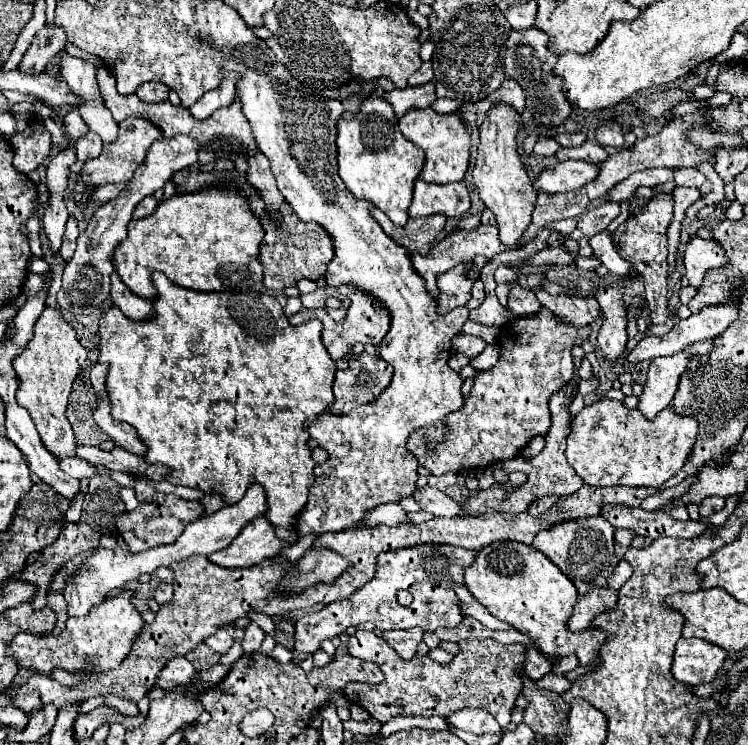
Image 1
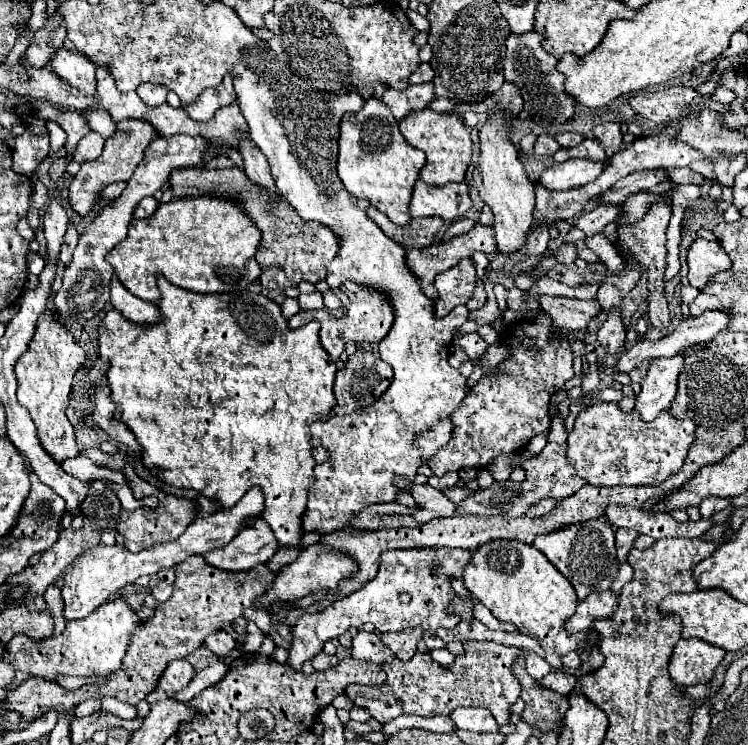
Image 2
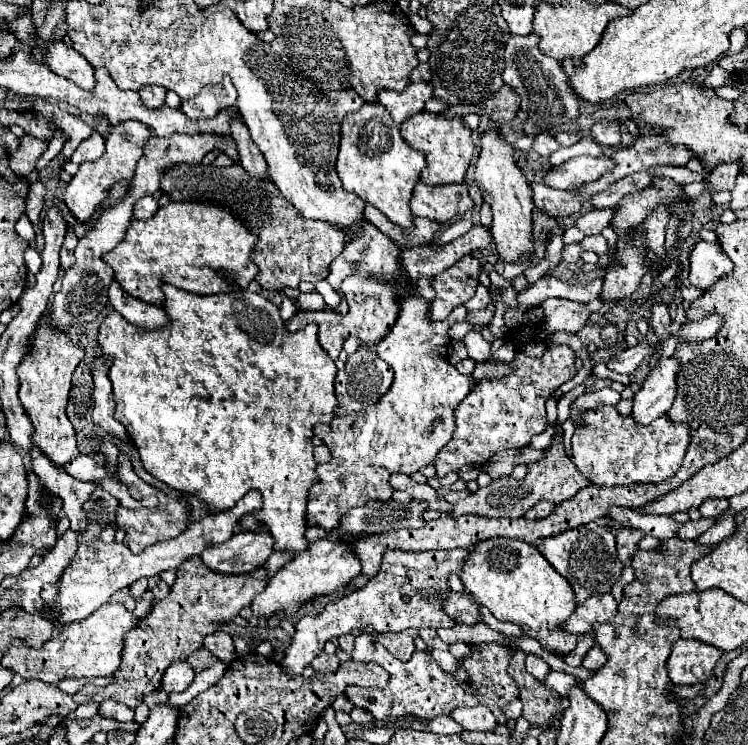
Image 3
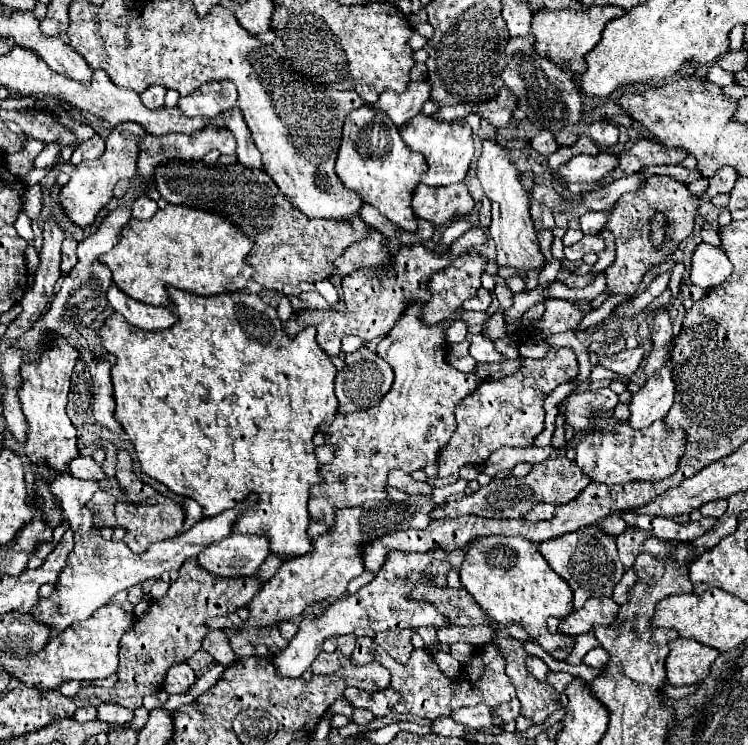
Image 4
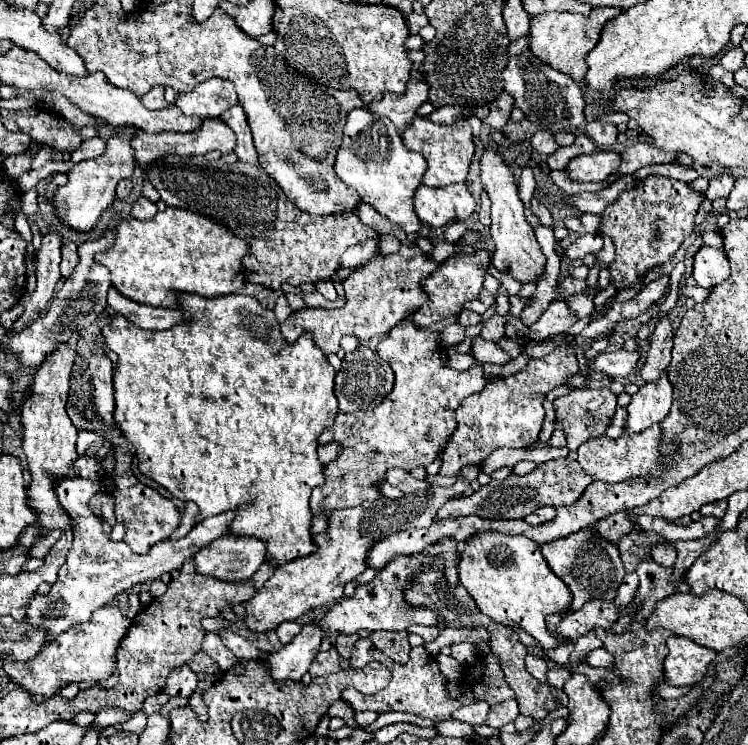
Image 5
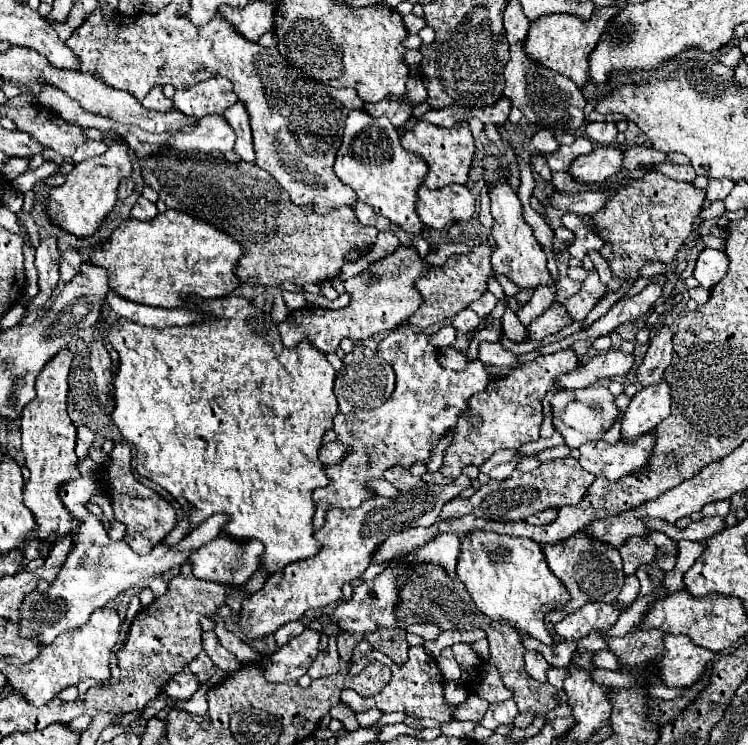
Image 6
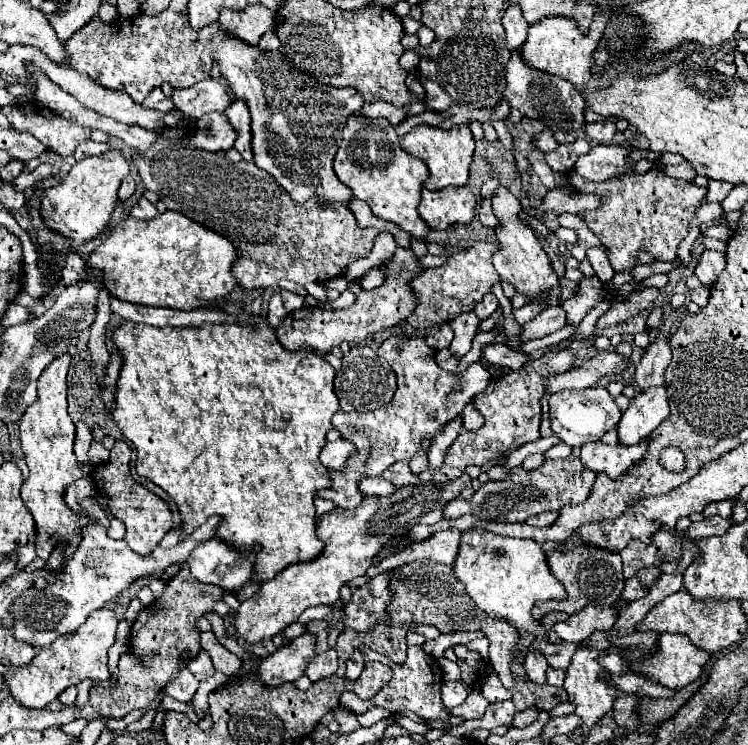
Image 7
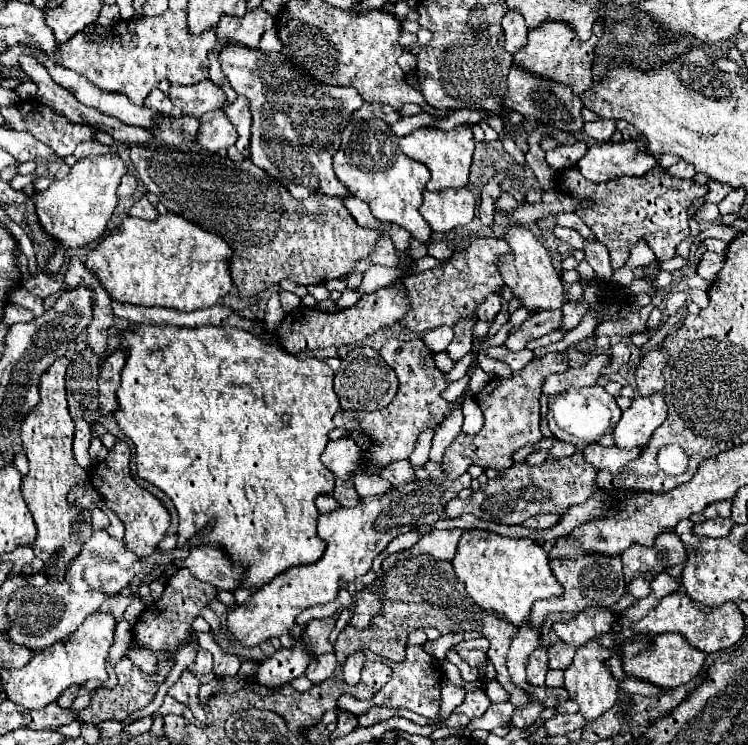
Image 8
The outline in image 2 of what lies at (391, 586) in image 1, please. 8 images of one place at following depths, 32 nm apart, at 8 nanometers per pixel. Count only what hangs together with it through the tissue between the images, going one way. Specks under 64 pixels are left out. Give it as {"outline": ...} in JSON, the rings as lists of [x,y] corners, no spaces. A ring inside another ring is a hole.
{"outline":[[[422,548],[422,550],[386,550],[382,552],[380,570],[374,580],[366,582],[354,594],[348,594],[340,600],[328,604],[322,612],[304,614],[294,626],[294,640],[288,650],[286,664],[292,670],[302,670],[304,662],[310,662],[326,640],[338,638],[350,628],[362,628],[364,624],[372,624],[376,632],[398,632],[406,628],[422,628],[422,630],[438,630],[438,628],[454,628],[460,618],[456,614],[448,614],[446,606],[454,596],[450,586],[450,578],[462,578],[462,570],[466,562],[470,562],[472,552],[462,548]],[[408,592],[412,600],[402,604],[398,594]]]}

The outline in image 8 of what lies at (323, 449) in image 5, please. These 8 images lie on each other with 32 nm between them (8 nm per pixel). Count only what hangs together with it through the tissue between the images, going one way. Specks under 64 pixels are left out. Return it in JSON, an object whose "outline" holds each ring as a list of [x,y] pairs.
{"outline":[[[340,438],[336,442],[330,442],[322,454],[322,464],[334,472],[334,476],[342,480],[350,480],[352,474],[358,468],[362,452],[358,450],[358,444],[350,438]]]}

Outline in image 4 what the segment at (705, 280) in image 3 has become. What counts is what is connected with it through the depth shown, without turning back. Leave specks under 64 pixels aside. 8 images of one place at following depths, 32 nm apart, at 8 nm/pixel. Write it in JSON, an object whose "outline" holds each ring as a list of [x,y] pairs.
{"outline":[[[700,244],[692,256],[692,274],[690,280],[700,288],[718,286],[732,272],[732,264],[722,248]]]}

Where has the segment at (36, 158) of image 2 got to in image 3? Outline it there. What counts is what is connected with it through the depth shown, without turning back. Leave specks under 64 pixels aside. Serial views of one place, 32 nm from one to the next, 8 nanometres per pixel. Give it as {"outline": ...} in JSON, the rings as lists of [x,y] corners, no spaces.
{"outline":[[[24,134],[16,152],[10,154],[10,168],[18,176],[28,176],[36,168],[38,156],[48,148],[46,140],[38,140],[34,136]]]}

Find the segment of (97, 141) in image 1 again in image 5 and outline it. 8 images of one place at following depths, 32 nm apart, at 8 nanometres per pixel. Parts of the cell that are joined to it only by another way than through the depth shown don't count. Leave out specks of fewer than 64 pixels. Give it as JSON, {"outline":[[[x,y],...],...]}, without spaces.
{"outline":[[[100,138],[86,140],[86,142],[82,142],[82,144],[78,146],[78,150],[74,150],[74,154],[72,154],[72,162],[74,162],[74,164],[78,164],[78,162],[82,162],[82,160],[102,156],[102,154],[104,154],[104,150],[106,150],[104,140],[100,140]]]}

